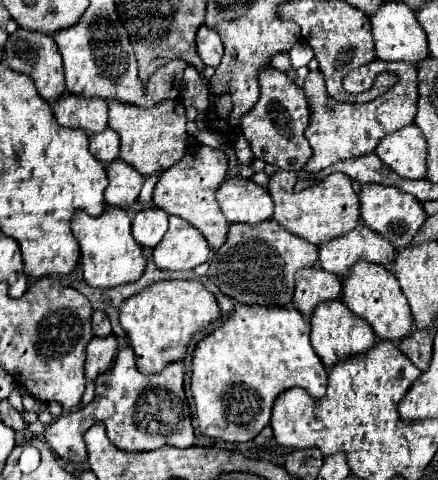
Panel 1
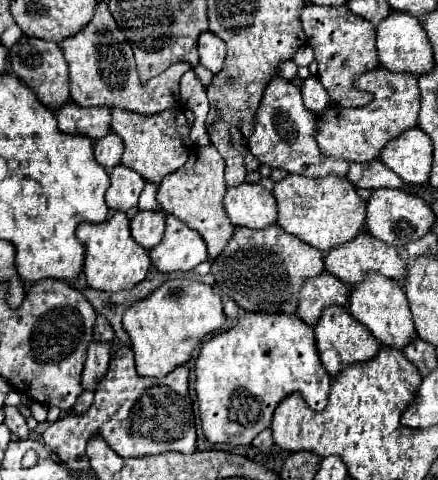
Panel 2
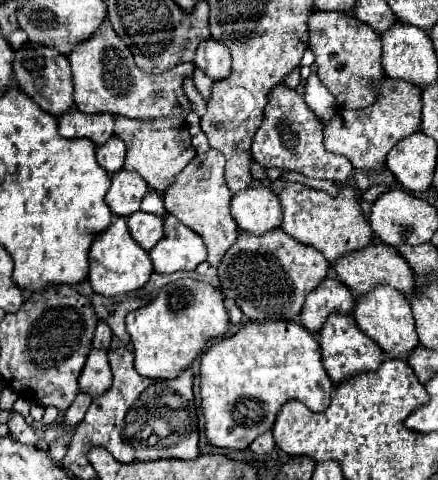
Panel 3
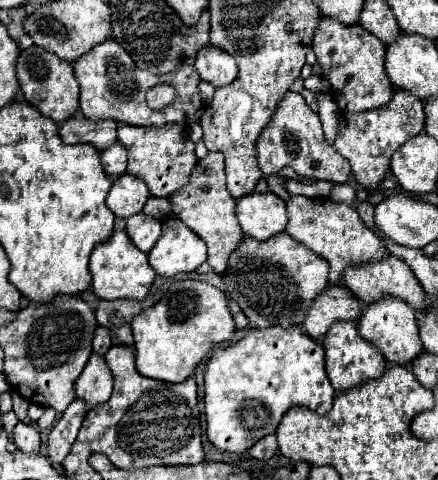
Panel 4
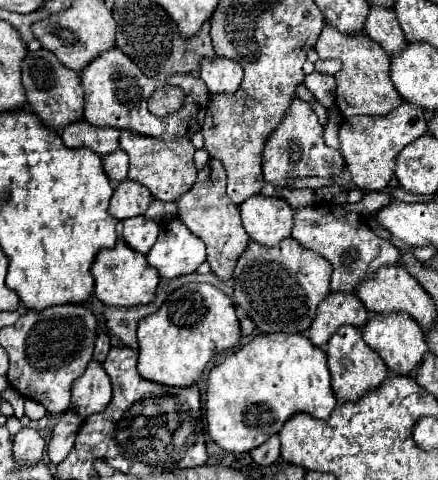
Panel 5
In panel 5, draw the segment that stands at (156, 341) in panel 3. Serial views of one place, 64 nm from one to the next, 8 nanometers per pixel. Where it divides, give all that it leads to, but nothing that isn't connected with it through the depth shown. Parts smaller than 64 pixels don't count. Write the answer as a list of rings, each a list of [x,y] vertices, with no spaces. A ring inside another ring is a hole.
[[[196,284],[194,288],[182,286],[176,290],[156,314],[150,314],[138,322],[138,372],[142,378],[168,384],[168,386],[188,386],[194,384],[204,368],[220,352],[238,346],[240,322],[234,312],[234,302],[212,284]]]

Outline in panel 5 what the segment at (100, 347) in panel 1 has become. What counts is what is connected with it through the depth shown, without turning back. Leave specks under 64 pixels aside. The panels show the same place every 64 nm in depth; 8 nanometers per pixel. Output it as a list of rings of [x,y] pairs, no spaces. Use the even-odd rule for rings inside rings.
[[[92,360],[86,372],[72,384],[72,406],[78,410],[80,418],[94,412],[102,412],[112,398],[112,382],[104,372],[104,366]]]

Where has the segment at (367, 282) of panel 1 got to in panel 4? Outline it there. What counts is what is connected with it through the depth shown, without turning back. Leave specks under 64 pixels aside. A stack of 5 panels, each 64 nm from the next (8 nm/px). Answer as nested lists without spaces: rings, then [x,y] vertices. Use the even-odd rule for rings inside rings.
[[[384,294],[374,302],[362,304],[358,332],[362,338],[372,342],[390,364],[410,364],[410,360],[414,360],[422,352],[416,312],[412,312],[412,308],[404,304],[404,300],[396,300],[396,296],[392,294]]]

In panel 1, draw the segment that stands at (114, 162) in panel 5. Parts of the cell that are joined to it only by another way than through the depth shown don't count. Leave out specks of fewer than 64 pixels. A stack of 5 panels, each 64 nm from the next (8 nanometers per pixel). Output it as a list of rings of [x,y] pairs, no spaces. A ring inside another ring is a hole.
[[[112,128],[90,134],[90,154],[98,158],[102,164],[110,164],[112,160],[116,160],[118,148],[120,148],[120,140]]]

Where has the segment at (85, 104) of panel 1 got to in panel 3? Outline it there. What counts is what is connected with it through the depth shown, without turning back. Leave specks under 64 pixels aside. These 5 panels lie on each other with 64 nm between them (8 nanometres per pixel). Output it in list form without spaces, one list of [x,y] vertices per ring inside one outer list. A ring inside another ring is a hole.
[[[70,108],[58,118],[58,132],[64,138],[88,138],[94,144],[104,144],[114,134],[114,116],[108,112],[84,114]]]

